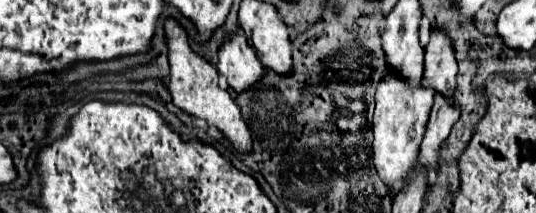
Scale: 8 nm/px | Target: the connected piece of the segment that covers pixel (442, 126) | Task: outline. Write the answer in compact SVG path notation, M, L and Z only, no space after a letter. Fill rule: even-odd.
M435 95L435 103L429 113L425 137L419 151L419 163L423 163L429 171L437 169L439 145L449 137L449 131L453 123L459 119L459 115L461 115L459 103L447 103L443 95Z

